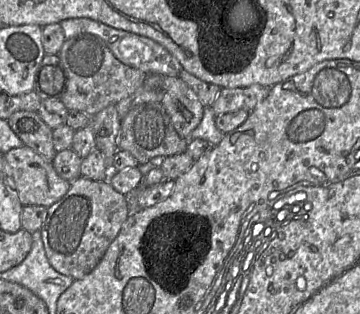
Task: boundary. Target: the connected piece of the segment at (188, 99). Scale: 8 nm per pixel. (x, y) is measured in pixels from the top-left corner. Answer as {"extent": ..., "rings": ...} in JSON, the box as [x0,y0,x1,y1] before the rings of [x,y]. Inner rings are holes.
{"extent":[161,76,203,141],"rings":[[[164,76],[161,91],[161,104],[173,127],[188,141],[202,120],[203,104],[196,93],[178,76]]]}

